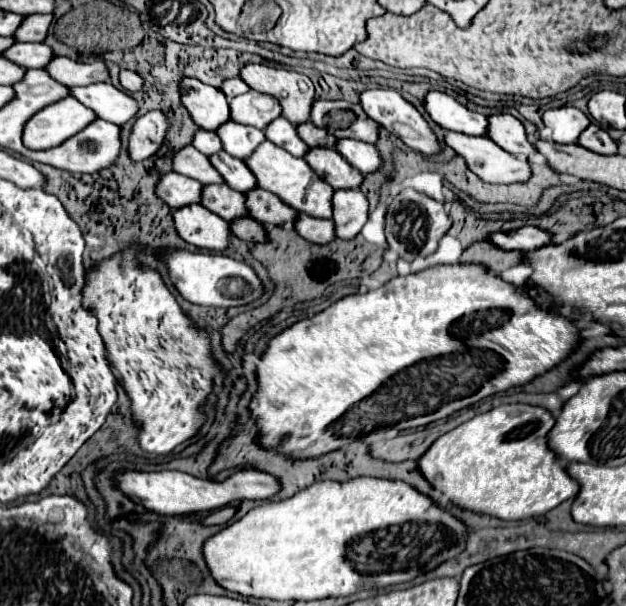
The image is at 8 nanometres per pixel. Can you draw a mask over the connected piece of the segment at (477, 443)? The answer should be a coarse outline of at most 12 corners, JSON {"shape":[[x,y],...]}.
{"shape":[[504,404],[418,458],[436,492],[506,522],[578,494],[554,418]]}

